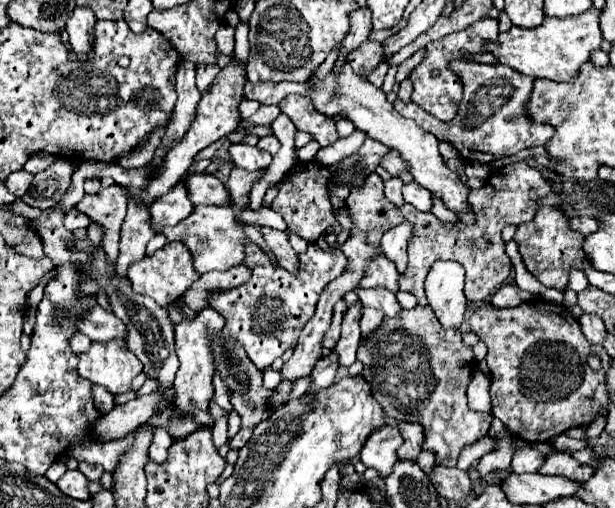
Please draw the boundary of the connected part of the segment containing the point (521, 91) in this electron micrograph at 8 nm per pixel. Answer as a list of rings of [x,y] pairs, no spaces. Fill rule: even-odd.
[[[466,59],[450,61],[448,67],[460,77],[460,83],[464,87],[458,113],[452,121],[448,123],[436,121],[436,117],[424,113],[418,105],[413,103],[410,99],[413,90],[410,79],[400,83],[397,100],[393,102],[394,109],[404,117],[416,119],[418,125],[430,131],[438,141],[450,143],[466,161],[476,161],[484,165],[496,159],[514,155],[522,149],[544,145],[548,137],[552,137],[550,125],[528,125],[528,119],[524,117],[524,101],[532,91],[534,77],[524,77],[504,65],[496,65],[496,63],[482,65]]]

